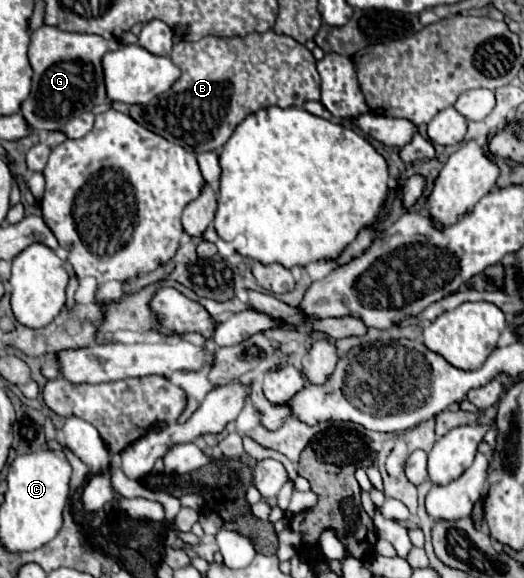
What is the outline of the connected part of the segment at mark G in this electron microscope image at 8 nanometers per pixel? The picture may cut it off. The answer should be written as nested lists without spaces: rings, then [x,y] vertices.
[[[40,27],[30,37],[28,59],[34,69],[32,93],[22,103],[22,115],[34,131],[62,131],[64,125],[78,113],[92,111],[96,105],[106,101],[104,77],[102,77],[102,55],[116,51],[118,41],[108,41],[100,35],[64,33],[56,27]]]

